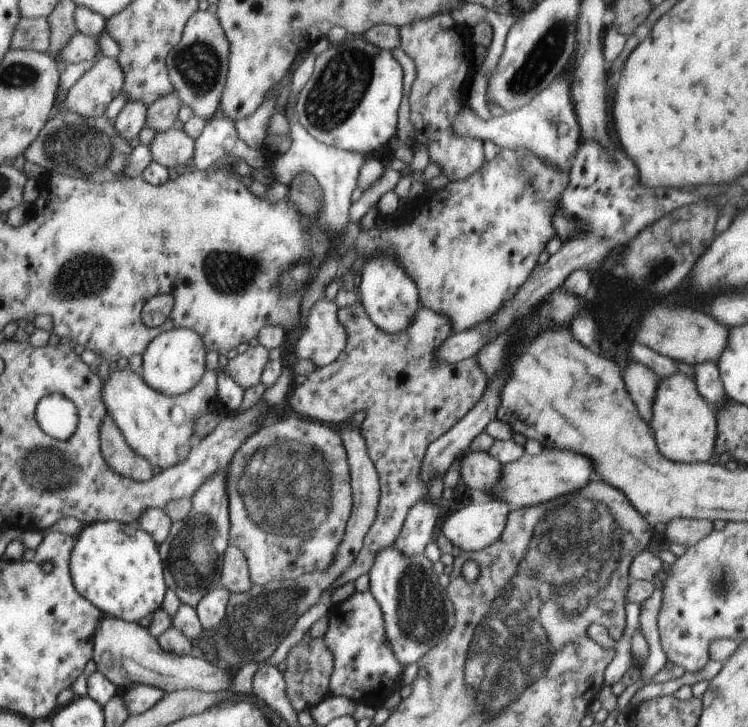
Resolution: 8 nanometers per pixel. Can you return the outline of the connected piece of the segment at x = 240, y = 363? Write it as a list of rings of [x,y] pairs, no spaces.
[[[252,343],[246,352],[238,353],[227,362],[227,373],[244,391],[261,381],[264,367],[269,361],[268,351],[264,346]]]

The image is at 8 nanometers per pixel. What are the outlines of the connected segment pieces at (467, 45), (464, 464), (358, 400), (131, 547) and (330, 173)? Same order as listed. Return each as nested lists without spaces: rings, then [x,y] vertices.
[[[448,13],[436,14],[426,20],[416,20],[408,26],[402,26],[400,30],[400,47],[414,61],[416,66],[416,80],[412,84],[409,94],[410,99],[410,122],[414,126],[414,143],[420,142],[422,148],[427,148],[429,153],[429,164],[438,164],[440,172],[451,182],[466,180],[475,172],[478,172],[484,160],[484,149],[482,140],[476,138],[464,138],[456,136],[452,132],[452,120],[456,114],[467,105],[470,67],[472,65],[473,43],[472,29],[466,25],[457,24]]]
[[[469,451],[460,456],[460,474],[466,486],[478,495],[496,488],[502,478],[503,464],[486,451]]]
[[[356,301],[354,305],[349,307],[339,308],[338,320],[342,322],[342,326],[346,328],[346,334],[348,334],[346,348],[342,350],[340,356],[332,364],[317,368],[312,372],[312,376],[309,376],[303,383],[298,385],[298,416],[311,416],[316,420],[327,421],[328,424],[344,426],[344,422],[350,420],[356,412],[362,410],[366,414],[366,418],[361,424],[362,436],[366,440],[368,456],[372,460],[378,474],[380,504],[378,504],[376,520],[374,520],[372,528],[366,534],[362,550],[356,556],[354,564],[350,564],[346,568],[346,572],[342,572],[342,576],[328,590],[322,592],[320,600],[306,614],[302,614],[294,622],[290,634],[282,640],[280,646],[276,648],[276,652],[267,660],[274,666],[288,658],[288,652],[304,640],[319,618],[327,616],[327,611],[333,604],[332,600],[330,600],[332,592],[342,586],[342,584],[354,582],[362,574],[368,574],[372,564],[374,564],[374,560],[376,560],[376,554],[396,542],[398,535],[402,532],[408,511],[416,504],[416,501],[424,499],[428,494],[429,486],[424,486],[424,482],[420,482],[420,466],[428,445],[440,438],[445,432],[448,432],[454,424],[464,418],[476,406],[476,403],[484,394],[487,382],[486,374],[481,371],[476,356],[465,358],[454,364],[446,364],[446,362],[438,362],[436,360],[436,356],[434,356],[435,350],[438,350],[438,346],[446,338],[450,338],[454,334],[452,326],[450,326],[452,320],[448,320],[440,312],[434,312],[434,310],[428,310],[428,308],[420,306],[416,316],[412,318],[410,326],[406,330],[398,332],[398,334],[388,334],[388,332],[380,330],[370,320],[361,301]]]
[[[108,520],[84,525],[77,537],[69,562],[72,582],[76,590],[90,604],[95,604],[104,615],[116,617],[128,622],[137,622],[144,616],[160,609],[160,604],[166,594],[166,566],[162,566],[158,546],[152,540],[152,535],[143,528],[122,524],[120,521]]]
[[[290,104],[285,108],[286,120],[290,124],[290,137],[292,144],[290,148],[278,158],[271,159],[270,170],[275,180],[282,184],[289,185],[298,172],[308,172],[314,174],[322,188],[322,209],[321,212],[323,223],[326,225],[326,232],[332,236],[340,236],[346,232],[349,223],[350,206],[352,204],[352,194],[357,187],[357,180],[360,169],[365,163],[366,154],[360,152],[350,152],[342,150],[332,145],[324,144],[316,140],[298,121],[297,107]]]

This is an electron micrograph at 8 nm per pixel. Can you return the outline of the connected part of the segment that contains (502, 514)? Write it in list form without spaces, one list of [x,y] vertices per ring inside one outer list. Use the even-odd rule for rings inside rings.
[[[476,498],[449,516],[441,533],[461,550],[481,551],[500,538],[512,509],[504,501]]]

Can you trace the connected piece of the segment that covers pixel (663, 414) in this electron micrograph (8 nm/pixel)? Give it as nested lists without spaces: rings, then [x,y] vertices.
[[[676,374],[664,378],[658,386],[654,400],[654,416],[652,416],[652,432],[662,456],[672,462],[706,462],[714,454],[716,442],[716,416],[714,408],[698,394],[694,380],[684,374]]]

